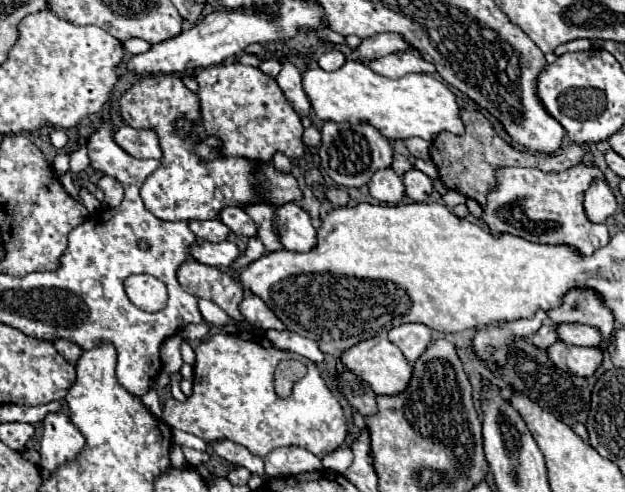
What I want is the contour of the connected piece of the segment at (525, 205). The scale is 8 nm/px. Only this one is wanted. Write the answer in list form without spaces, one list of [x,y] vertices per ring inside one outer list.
[[[585,162],[557,174],[545,174],[535,168],[501,168],[497,170],[497,190],[487,196],[485,224],[491,232],[521,236],[537,244],[569,244],[581,256],[591,256],[609,242],[607,226],[589,222],[583,210],[583,194],[591,180],[599,178],[605,180],[599,166]]]

